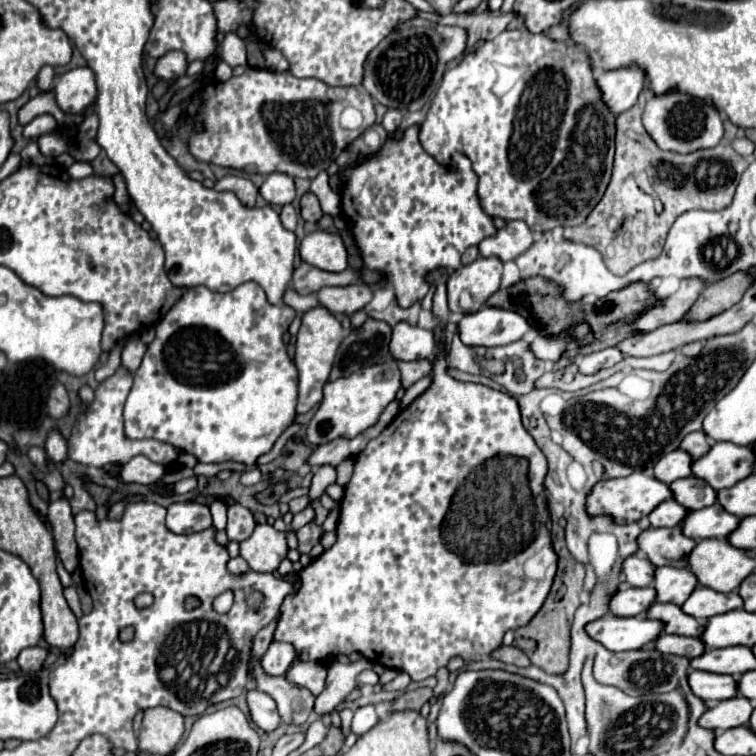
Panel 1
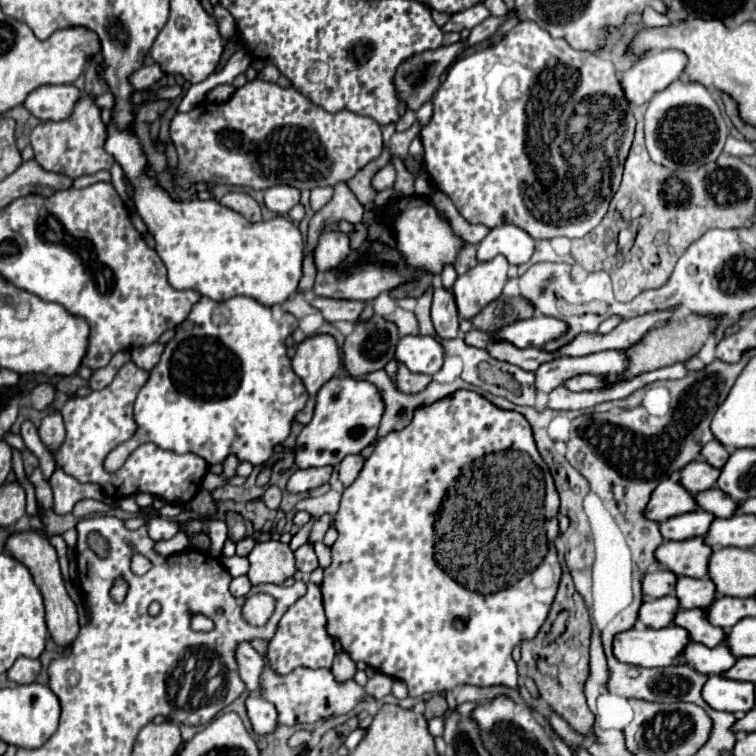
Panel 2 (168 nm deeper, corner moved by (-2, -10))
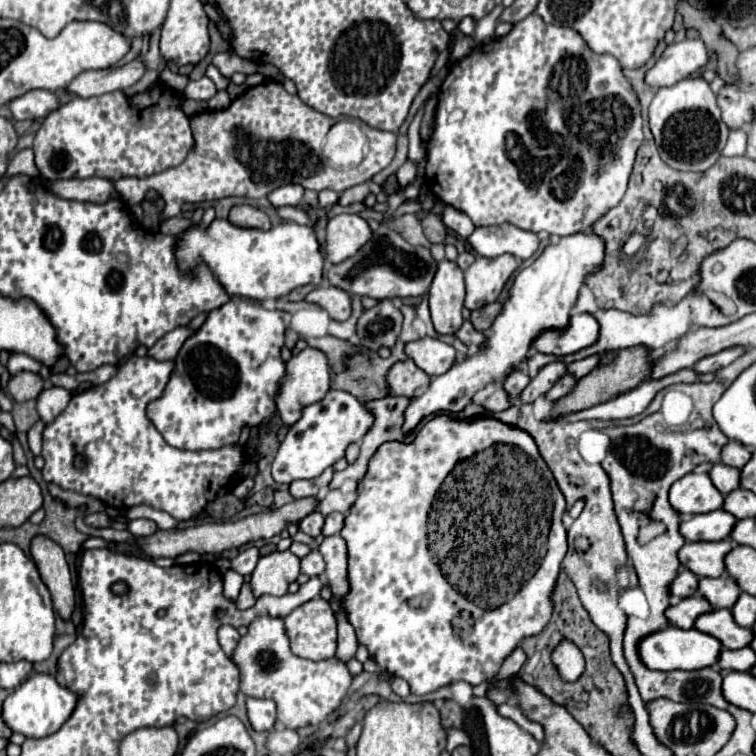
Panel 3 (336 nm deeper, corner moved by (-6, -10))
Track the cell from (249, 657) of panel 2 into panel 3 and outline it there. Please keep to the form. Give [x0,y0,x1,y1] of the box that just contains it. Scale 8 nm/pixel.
[218,626,240,658]

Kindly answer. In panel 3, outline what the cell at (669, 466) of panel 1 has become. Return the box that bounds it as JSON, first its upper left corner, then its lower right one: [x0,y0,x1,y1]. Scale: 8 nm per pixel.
[708,462,740,496]

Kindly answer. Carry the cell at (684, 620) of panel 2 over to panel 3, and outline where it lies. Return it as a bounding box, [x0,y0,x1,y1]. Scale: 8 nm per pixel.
[696,610,750,648]

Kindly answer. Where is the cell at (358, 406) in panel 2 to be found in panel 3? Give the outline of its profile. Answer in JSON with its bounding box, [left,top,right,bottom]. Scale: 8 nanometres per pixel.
[272,390,374,482]

